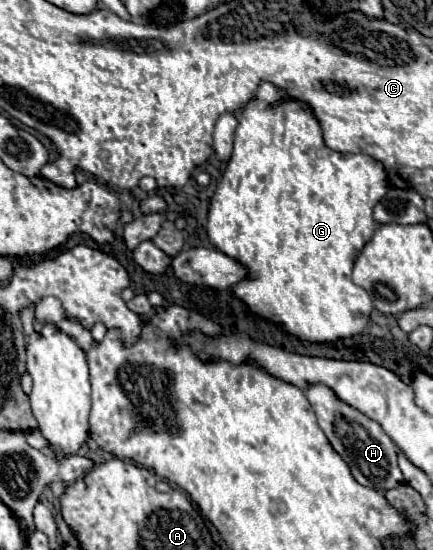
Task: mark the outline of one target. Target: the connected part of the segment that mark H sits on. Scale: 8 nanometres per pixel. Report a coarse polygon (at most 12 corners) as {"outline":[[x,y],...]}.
{"outline":[[327,385],[307,399],[357,483],[403,483],[391,437]]}

